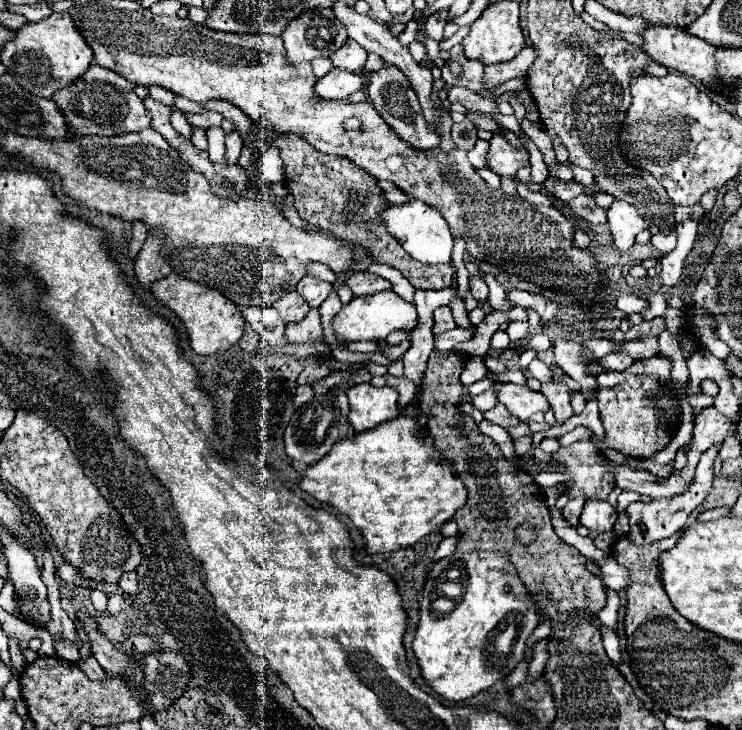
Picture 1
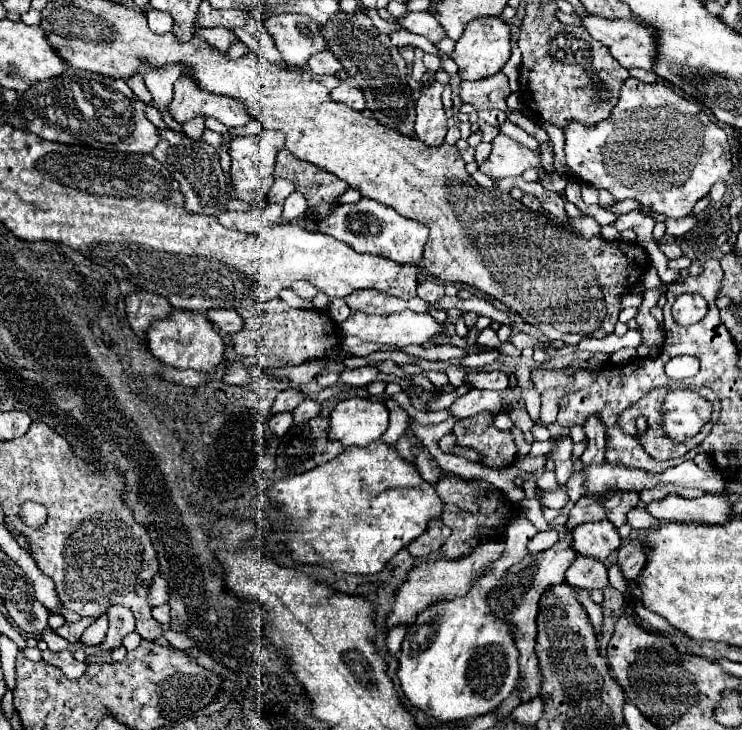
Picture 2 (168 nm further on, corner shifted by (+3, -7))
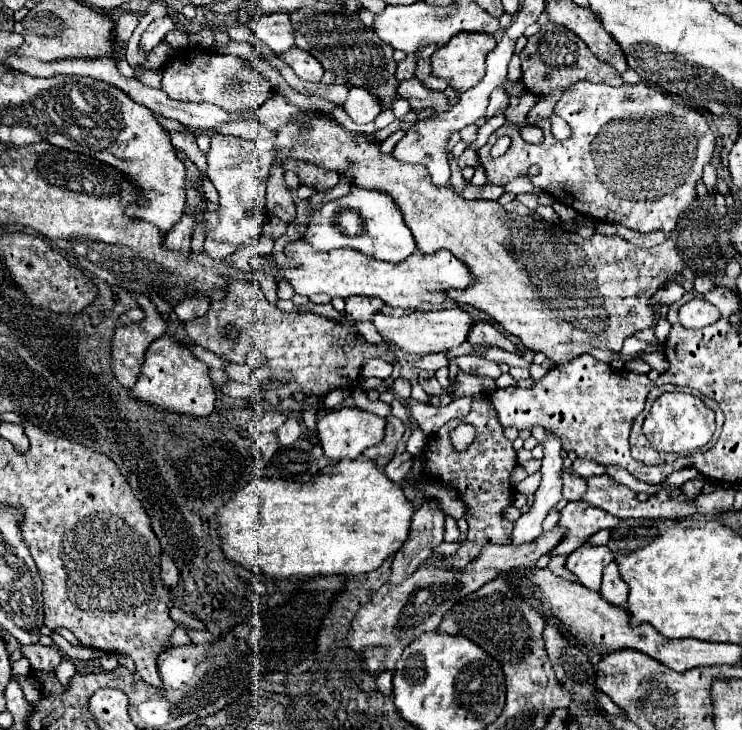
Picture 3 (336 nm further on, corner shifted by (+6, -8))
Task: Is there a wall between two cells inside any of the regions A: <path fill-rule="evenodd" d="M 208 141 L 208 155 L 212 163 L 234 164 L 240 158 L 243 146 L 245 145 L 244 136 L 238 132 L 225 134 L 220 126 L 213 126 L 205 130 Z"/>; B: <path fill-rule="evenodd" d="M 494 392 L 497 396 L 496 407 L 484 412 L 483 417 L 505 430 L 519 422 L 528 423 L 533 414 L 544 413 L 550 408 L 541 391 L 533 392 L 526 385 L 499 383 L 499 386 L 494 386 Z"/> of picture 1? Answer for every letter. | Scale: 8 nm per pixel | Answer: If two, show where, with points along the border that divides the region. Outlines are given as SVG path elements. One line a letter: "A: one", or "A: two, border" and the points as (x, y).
A: two, border (225, 134), (224, 158), (226, 162)
B: two, border (497, 403), (500, 403), (519, 421)

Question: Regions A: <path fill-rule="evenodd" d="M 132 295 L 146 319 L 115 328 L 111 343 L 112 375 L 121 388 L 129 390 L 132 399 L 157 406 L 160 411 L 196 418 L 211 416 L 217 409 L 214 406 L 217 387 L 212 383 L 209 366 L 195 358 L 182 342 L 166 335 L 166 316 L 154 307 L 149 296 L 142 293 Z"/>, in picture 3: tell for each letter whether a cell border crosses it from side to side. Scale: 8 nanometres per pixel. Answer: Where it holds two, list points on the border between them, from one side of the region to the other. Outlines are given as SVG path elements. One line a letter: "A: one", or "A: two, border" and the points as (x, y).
A: two, border (165, 335), (158, 337), (145, 351), (139, 374), (129, 388), (129, 391)

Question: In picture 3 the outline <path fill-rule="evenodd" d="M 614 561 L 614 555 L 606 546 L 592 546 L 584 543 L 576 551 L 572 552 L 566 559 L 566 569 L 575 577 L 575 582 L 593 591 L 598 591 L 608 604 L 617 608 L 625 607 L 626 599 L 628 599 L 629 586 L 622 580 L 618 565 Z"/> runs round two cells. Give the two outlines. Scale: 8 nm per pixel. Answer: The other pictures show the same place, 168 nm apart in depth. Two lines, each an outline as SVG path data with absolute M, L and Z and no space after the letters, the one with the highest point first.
M584 543L566 559L566 569L575 577L575 582L590 590L599 590L603 570L609 562L614 561L614 555L606 546L592 546Z
M609 562L604 567L602 583L597 591L604 600L607 600L608 604L617 608L625 607L629 586L622 580L616 562Z

